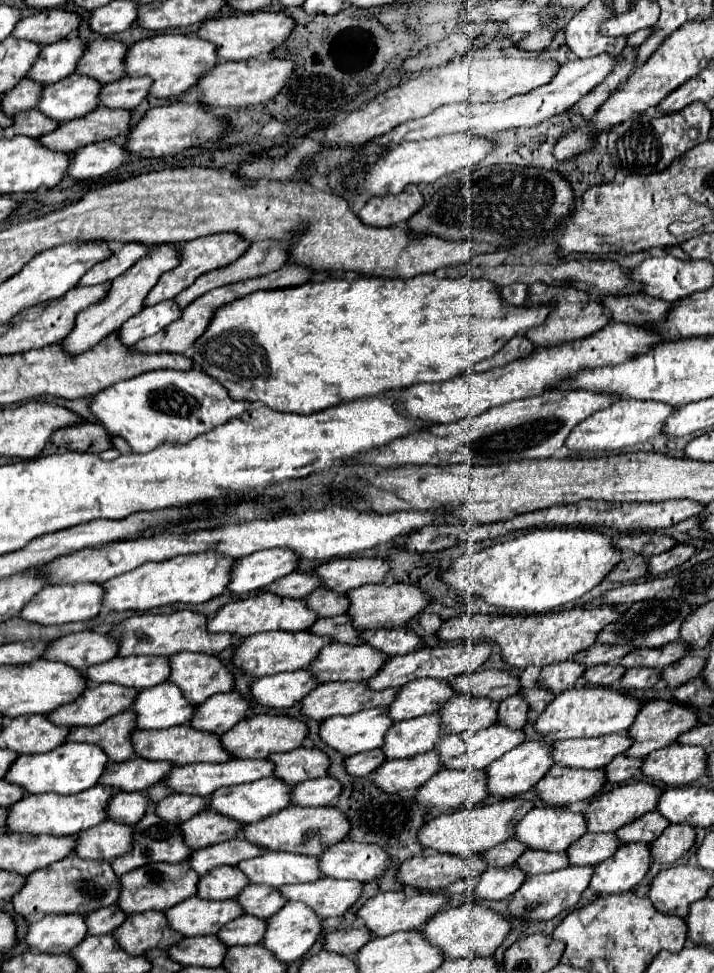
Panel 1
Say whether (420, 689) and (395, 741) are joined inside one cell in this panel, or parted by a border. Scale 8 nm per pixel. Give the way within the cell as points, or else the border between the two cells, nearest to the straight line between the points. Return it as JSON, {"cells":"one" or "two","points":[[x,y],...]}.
{"cells":"two","points":[[395,722],[405,721],[408,719],[413,719],[414,717],[421,717],[422,715],[429,715],[432,713],[439,714]]}

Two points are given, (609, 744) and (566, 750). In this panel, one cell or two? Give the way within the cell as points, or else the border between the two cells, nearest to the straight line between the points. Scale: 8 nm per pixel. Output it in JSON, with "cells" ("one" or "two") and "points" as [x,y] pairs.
{"cells":"one","points":[[589,756]]}

